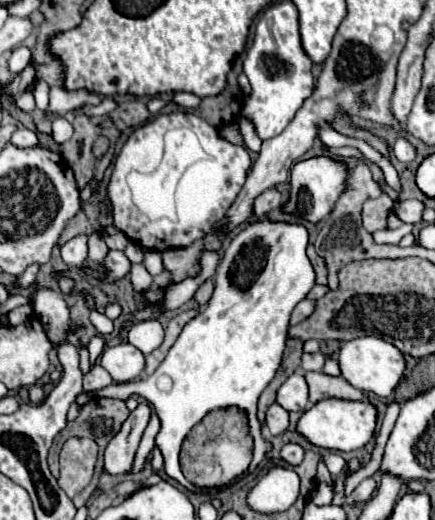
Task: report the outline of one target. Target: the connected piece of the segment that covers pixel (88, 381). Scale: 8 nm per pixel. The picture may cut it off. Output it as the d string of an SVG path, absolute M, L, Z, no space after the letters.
M95 364L91 366L91 370L83 376L83 388L89 392L89 390L101 390L105 386L113 384L109 372L101 366L101 364Z

